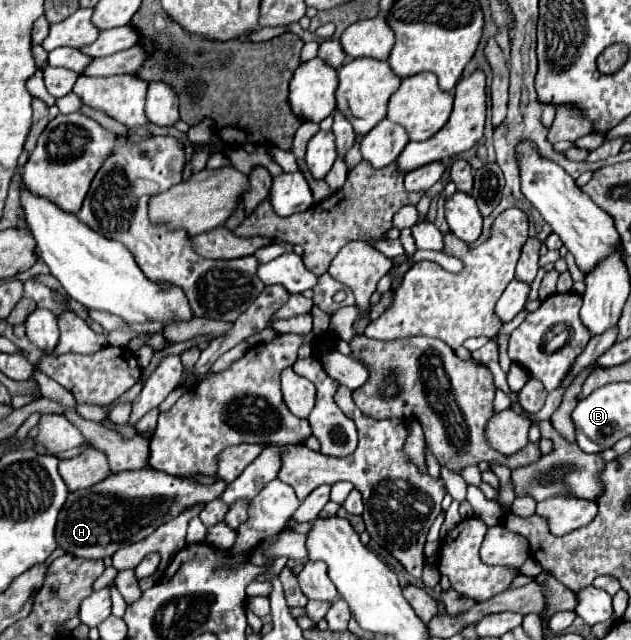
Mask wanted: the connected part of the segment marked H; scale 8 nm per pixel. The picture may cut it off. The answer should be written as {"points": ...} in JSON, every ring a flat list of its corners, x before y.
{"points":[[140,469,130,473,110,473,104,481,94,487,72,491,58,513,56,523,56,543,66,553,84,559,104,559,112,557,120,547,136,543,162,523,174,519,186,505,208,503,218,499,226,489,226,483,218,479,214,485,204,487,190,479,180,479,154,469]]}

